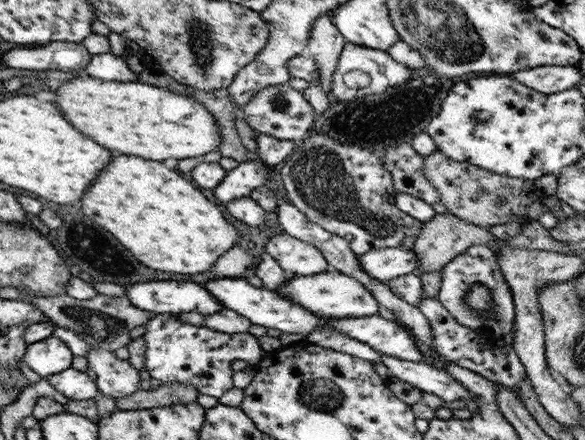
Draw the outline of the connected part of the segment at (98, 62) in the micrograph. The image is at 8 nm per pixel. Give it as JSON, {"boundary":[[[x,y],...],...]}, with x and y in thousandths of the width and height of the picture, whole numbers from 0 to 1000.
{"boundary":[[[185,120],[154,125],[140,164],[145,164],[149,173],[176,184],[234,186],[234,168],[217,152],[212,136],[205,127]]]}

